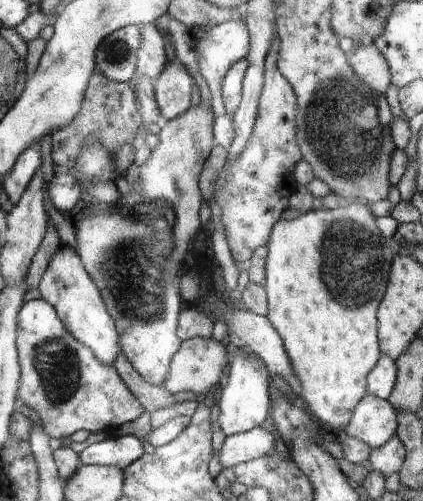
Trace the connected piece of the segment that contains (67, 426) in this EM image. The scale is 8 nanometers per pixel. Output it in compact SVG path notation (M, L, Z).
M46 299L28 300L18 312L16 347L20 365L17 393L24 407L40 417L49 437L64 439L78 431L98 433L110 425L132 423L142 415L142 403L128 389L113 365L104 365L60 321L55 307Z

